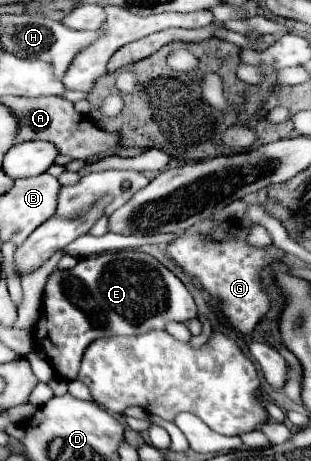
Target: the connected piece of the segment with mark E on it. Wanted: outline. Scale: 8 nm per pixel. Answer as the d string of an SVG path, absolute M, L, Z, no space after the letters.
M107 252L101 256L89 256L81 258L75 268L69 270L55 270L49 274L45 288L43 288L43 306L41 306L41 320L37 322L35 336L43 336L43 340L37 338L39 348L51 360L53 370L59 378L71 382L75 380L79 372L79 362L83 356L83 350L95 340L111 334L143 334L153 328L163 328L167 320L187 322L189 318L197 316L197 308L193 302L193 296L189 294L187 286L165 266L155 262L151 256L141 252Z

